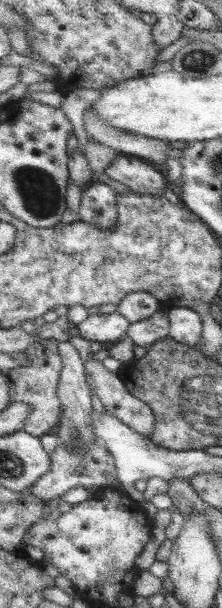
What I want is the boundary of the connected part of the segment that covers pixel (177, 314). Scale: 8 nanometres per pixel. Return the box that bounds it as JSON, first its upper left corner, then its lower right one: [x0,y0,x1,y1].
[169,307,204,348]

